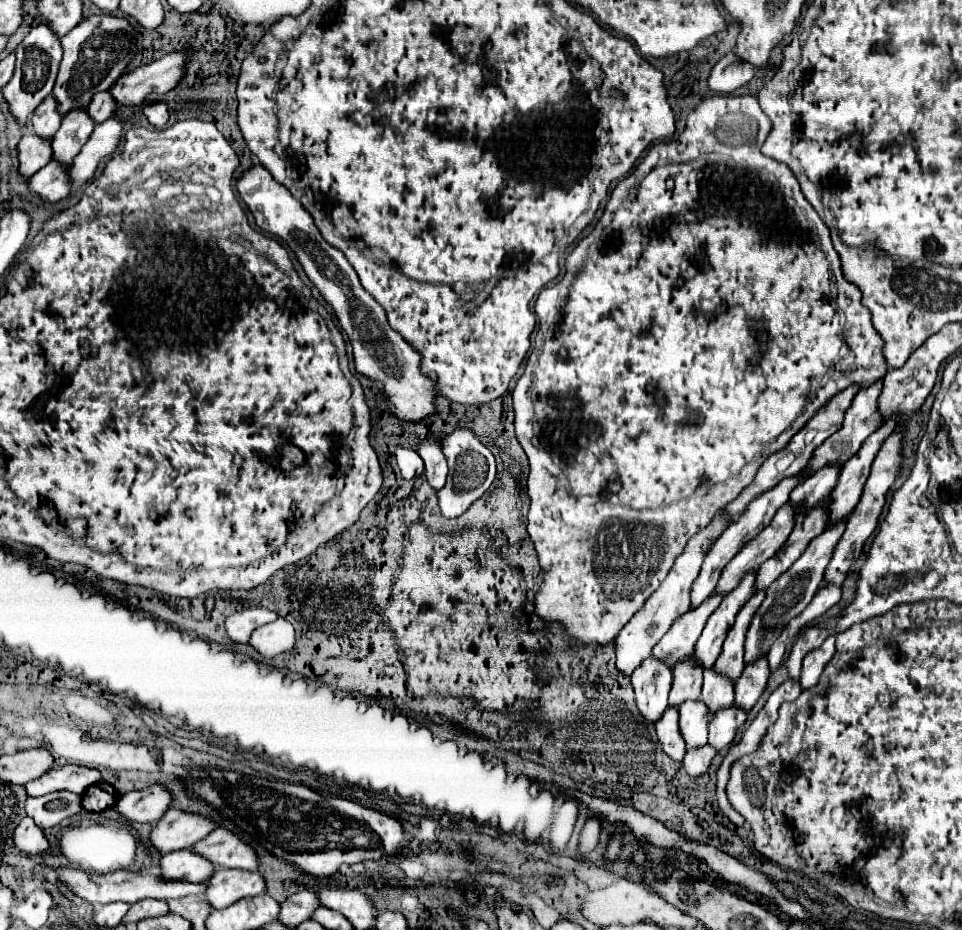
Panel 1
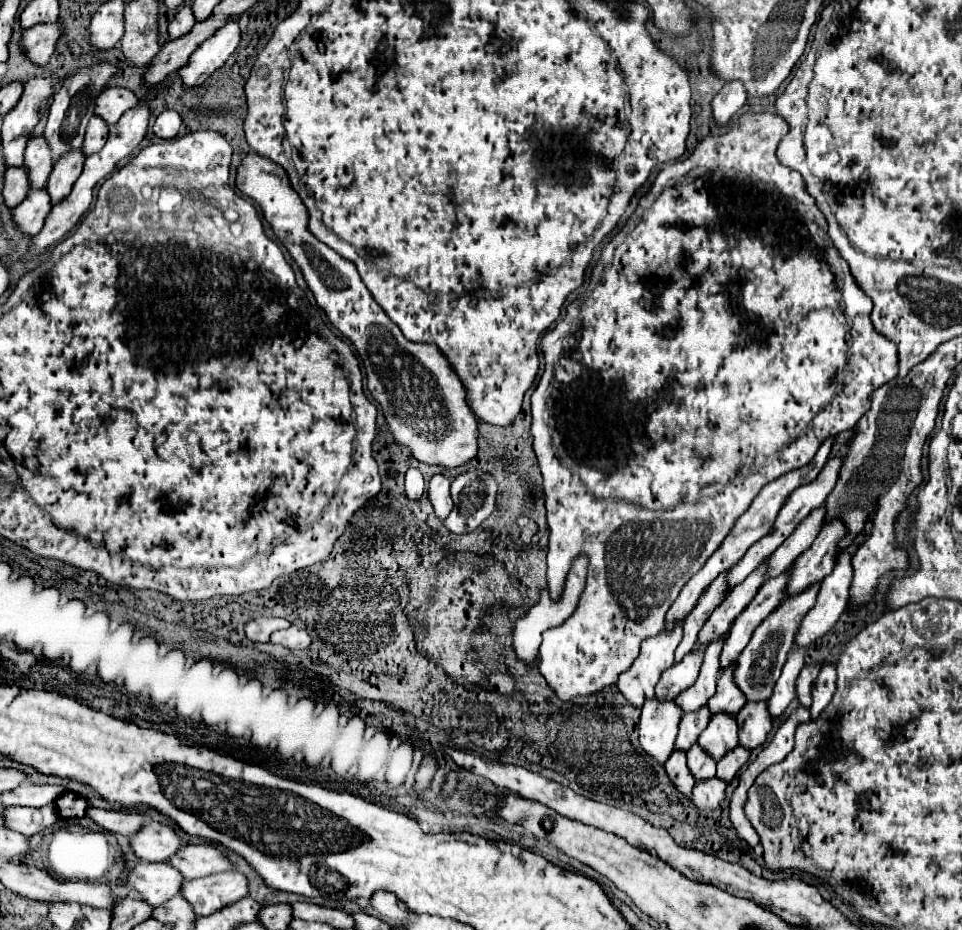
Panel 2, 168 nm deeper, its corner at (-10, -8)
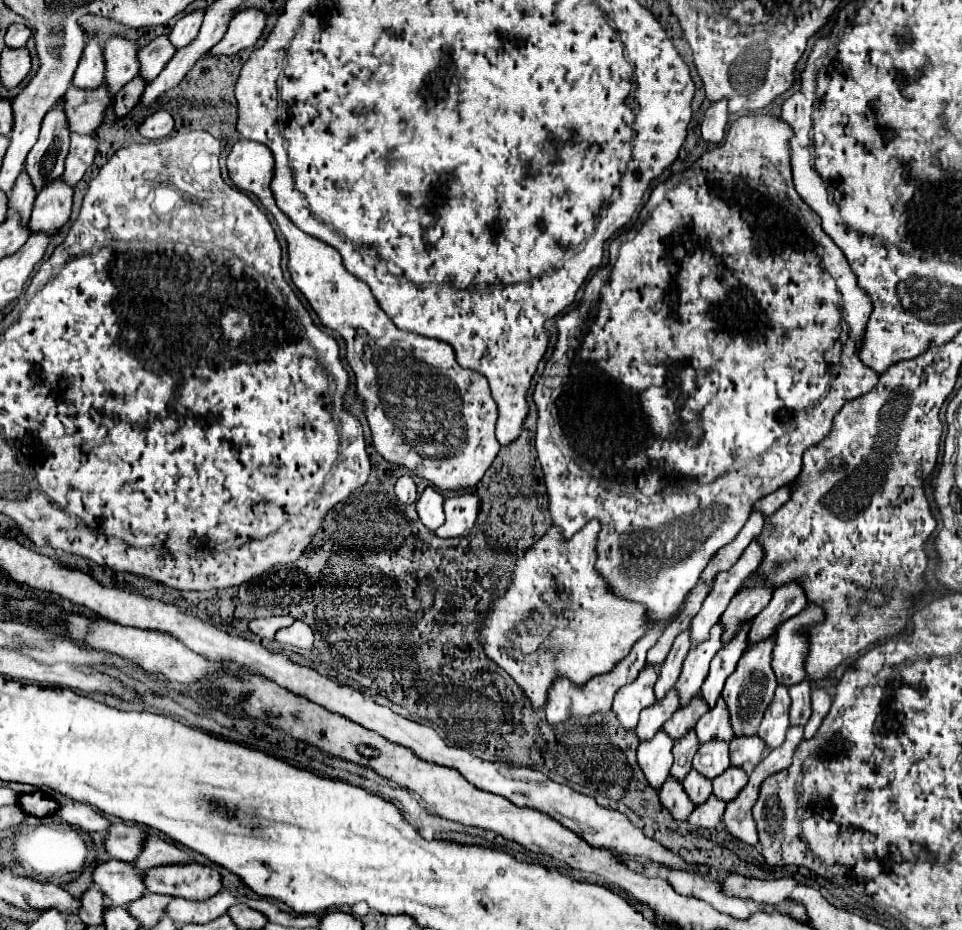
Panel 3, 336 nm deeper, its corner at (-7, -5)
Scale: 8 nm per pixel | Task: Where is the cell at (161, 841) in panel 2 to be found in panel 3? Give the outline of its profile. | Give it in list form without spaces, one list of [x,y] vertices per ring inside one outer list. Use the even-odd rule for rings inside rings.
[[[114,822],[108,836],[106,836],[106,852],[112,854],[116,860],[124,862],[134,862],[146,842],[146,832],[138,828],[138,824],[124,824],[124,822]]]

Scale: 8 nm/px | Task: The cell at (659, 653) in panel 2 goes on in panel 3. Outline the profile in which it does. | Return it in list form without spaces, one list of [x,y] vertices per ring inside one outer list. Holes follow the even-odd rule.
[[[644,664],[638,678],[632,684],[626,684],[620,688],[614,696],[614,712],[624,728],[634,728],[638,724],[640,710],[652,704],[656,700],[654,696],[654,684],[658,678],[658,668],[654,664]]]

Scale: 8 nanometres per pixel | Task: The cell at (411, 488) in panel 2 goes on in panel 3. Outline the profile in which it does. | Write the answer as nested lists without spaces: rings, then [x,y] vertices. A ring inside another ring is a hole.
[[[402,476],[396,482],[396,496],[400,498],[402,504],[414,504],[418,500],[416,494],[416,484],[412,480],[412,476]]]

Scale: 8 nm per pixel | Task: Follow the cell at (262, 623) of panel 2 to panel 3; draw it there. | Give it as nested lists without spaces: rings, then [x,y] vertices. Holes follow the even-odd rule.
[[[272,616],[272,618],[252,620],[252,622],[248,624],[248,628],[250,628],[256,636],[260,636],[260,638],[274,638],[276,630],[280,630],[280,628],[292,624],[292,622],[294,622],[294,618],[290,618],[290,616]]]

